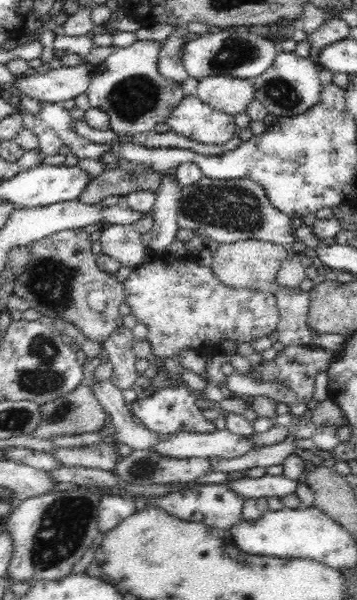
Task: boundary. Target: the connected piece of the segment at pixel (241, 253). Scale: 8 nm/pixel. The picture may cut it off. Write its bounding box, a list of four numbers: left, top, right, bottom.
[211,239,289,290]

